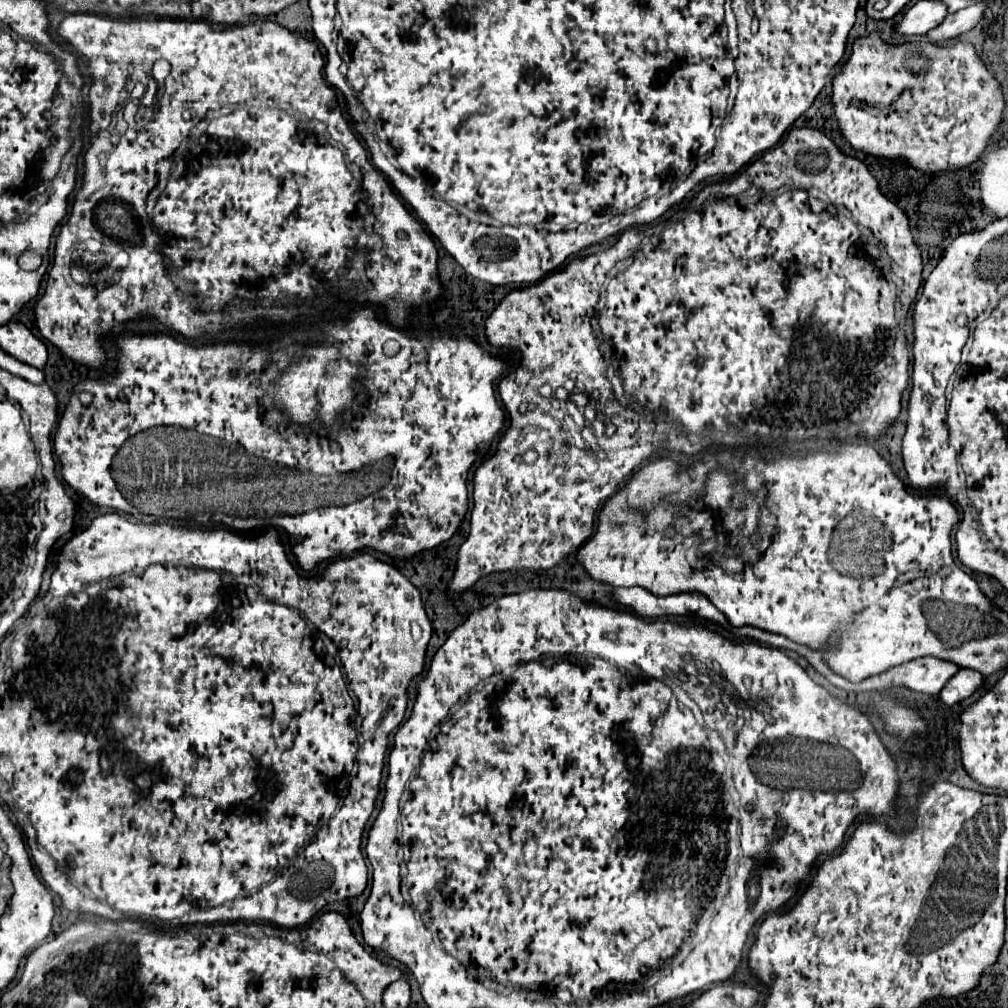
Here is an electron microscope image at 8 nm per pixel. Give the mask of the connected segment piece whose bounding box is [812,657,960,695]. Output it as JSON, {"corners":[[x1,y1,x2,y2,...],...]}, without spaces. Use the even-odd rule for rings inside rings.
{"corners":[[920,657,916,661,910,661,910,663,904,663,904,665,898,665,898,667,892,667,888,673,882,673,882,675,874,675,874,677,868,677,864,679,862,683,850,683,848,679,842,679,840,675,834,675,830,673,830,669,826,669,826,665,822,663,816,663,812,665,820,675,824,675,832,685,844,689,846,693,866,693,866,691,882,691,882,689,892,689,892,687,906,687,910,691,916,691,916,693,924,693,924,695,938,695,940,689,946,685,946,681,960,669,958,665,950,663,950,661,942,661,942,659,936,659,936,657]]}

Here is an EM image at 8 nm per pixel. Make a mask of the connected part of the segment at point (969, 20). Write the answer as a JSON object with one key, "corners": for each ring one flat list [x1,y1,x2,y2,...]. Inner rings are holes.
{"corners":[[980,1,976,5,970,5,954,15,948,15,934,31,928,33,928,39,930,43,934,45,942,45,946,41,952,41,956,37,960,37,962,33,970,31,972,27,978,25,978,21,982,21,982,15,984,15,984,9,986,9,988,3]]}

